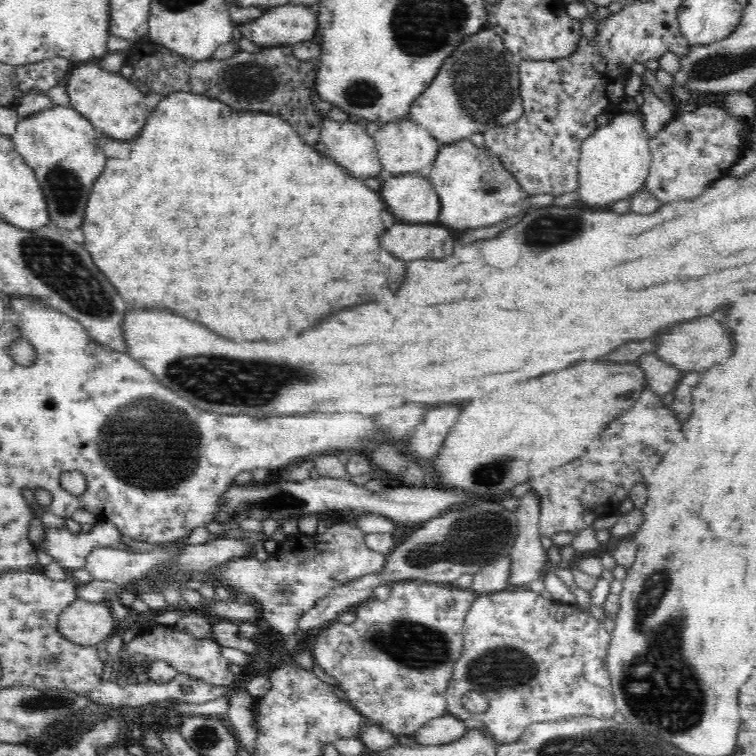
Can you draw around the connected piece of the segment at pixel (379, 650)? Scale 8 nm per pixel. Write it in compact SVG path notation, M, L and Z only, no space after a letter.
M420 580L411 581L396 581L389 583L391 587L391 594L387 600L378 600L371 598L366 600L362 606L358 607L356 612L356 620L352 624L342 624L342 622L332 621L326 628L322 628L316 638L314 638L314 646L312 646L312 656L314 662L324 674L332 676L338 682L340 692L350 698L348 700L349 706L359 711L361 715L369 718L372 722L384 727L393 735L416 733L419 728L422 728L429 720L447 714L447 704L445 699L445 688L452 676L454 666L463 650L463 627L464 616L468 614L468 609L472 603L477 599L477 595L469 589L450 589L442 587L440 583L429 583Z

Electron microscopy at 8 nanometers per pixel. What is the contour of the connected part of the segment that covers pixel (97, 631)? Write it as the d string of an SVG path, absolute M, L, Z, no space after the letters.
M78 597L59 616L59 631L66 639L84 645L106 642L115 628L113 611L107 601Z

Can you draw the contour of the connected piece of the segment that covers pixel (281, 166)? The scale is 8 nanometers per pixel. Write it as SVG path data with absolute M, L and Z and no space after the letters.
M176 92L166 95L154 112L148 116L146 126L140 132L138 140L132 140L128 144L120 144L104 135L97 135L98 144L105 154L106 168L92 186L86 216L84 216L84 246L92 254L94 264L106 274L106 278L114 284L118 294L126 300L128 308L166 308L172 310L178 316L190 318L194 322L200 322L206 326L212 334L222 336L226 340L278 340L286 336L288 332L300 334L306 328L312 328L320 324L324 318L334 314L340 308L352 306L358 302L358 296L366 290L360 286L362 280L358 280L358 286L354 286L354 300L346 300L342 296L336 296L338 292L332 292L336 288L342 290L342 280L334 280L334 258L342 258L342 250L366 250L362 248L362 242L376 246L376 238L388 230L396 220L390 212L386 212L384 202L380 200L379 191L372 192L369 187L356 178L352 178L343 168L337 166L327 158L326 154L308 152L304 144L300 144L300 138L296 132L284 124L285 120L268 116L260 118L264 114L260 112L240 112L234 108L228 108L221 102L216 102L204 95L190 92Z

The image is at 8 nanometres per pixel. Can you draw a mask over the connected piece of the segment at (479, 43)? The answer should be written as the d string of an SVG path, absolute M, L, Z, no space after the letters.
M488 27L463 36L441 62L430 86L412 101L407 118L424 126L440 145L510 124L523 114L517 74L521 61L506 50L500 36Z

